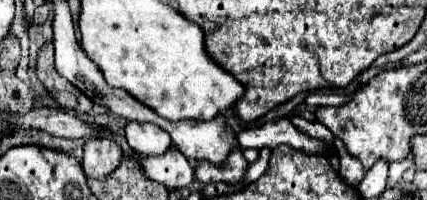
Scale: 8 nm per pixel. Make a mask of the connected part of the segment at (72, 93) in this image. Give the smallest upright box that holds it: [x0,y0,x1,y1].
[36,41,92,113]

